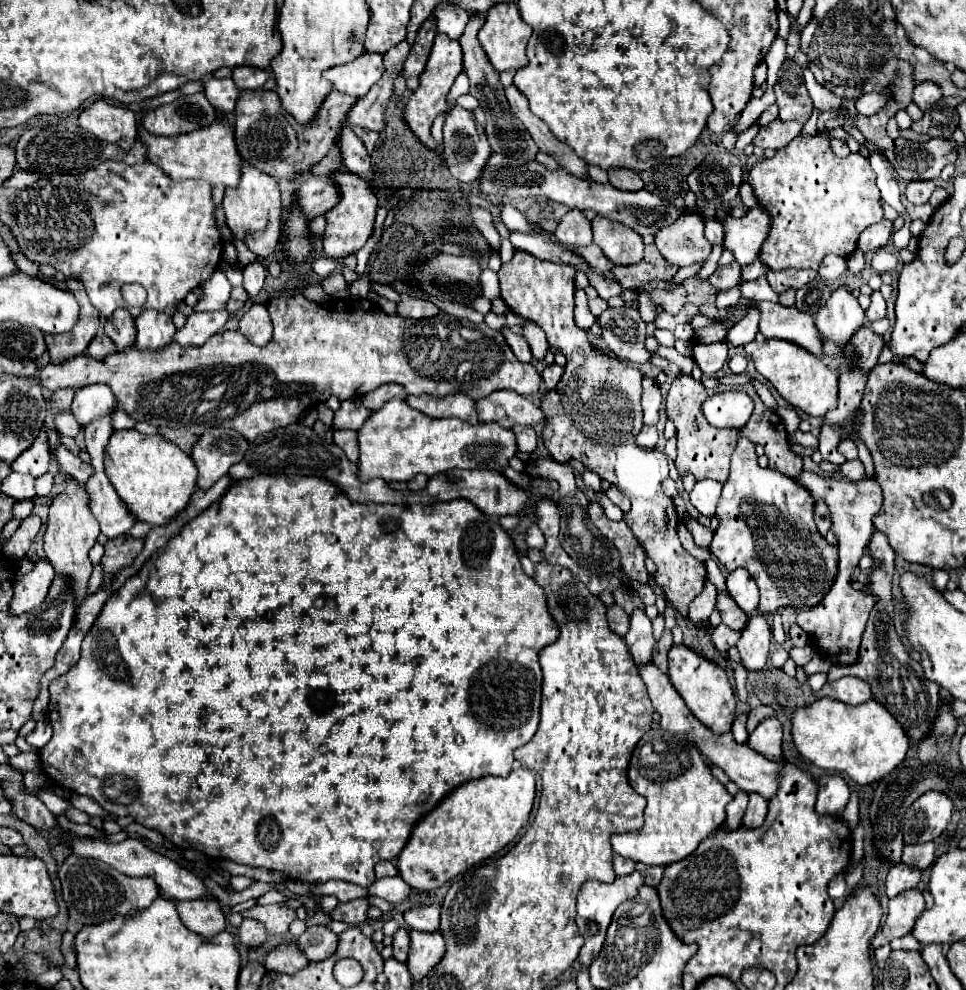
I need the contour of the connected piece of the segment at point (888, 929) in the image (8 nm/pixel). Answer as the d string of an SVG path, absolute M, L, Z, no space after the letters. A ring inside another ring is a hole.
M909 889L893 899L889 899L887 905L887 917L883 927L873 939L873 947L881 947L885 943L891 943L893 939L899 939L903 935L909 935L913 931L913 925L917 917L925 909L925 899L919 889Z

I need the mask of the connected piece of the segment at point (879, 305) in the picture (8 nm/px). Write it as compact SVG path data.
M874 291L871 295L871 304L865 311L865 315L870 320L880 320L886 317L886 302L880 291Z

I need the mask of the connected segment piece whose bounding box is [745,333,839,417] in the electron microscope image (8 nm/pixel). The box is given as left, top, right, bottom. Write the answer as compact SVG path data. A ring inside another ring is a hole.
M759 333L745 345L745 351L753 359L759 375L763 375L795 409L813 417L823 417L827 411L837 407L837 371L829 369L821 359L809 355L805 349L799 349L795 343L783 339L767 339Z

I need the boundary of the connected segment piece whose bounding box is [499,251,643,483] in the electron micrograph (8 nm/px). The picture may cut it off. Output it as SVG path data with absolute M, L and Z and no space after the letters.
M515 251L513 259L499 269L499 283L501 283L501 299L505 305L517 313L519 317L537 323L543 327L549 345L553 345L557 351L561 351L567 357L565 373L561 381L555 385L555 389L547 391L541 401L541 411L545 413L545 429L543 429L543 443L551 457L555 461L571 461L577 459L583 465L587 465L591 471L595 471L601 479L609 479L615 483L619 475L615 475L615 467L609 467L607 453L611 453L613 445L619 445L619 439L623 435L637 435L641 429L641 371L633 367L627 361L613 359L605 355L603 351L595 349L591 341L587 339L587 333L575 325L573 319L573 295L575 295L575 273L577 269L573 265L565 263L553 263L533 257L527 251Z

